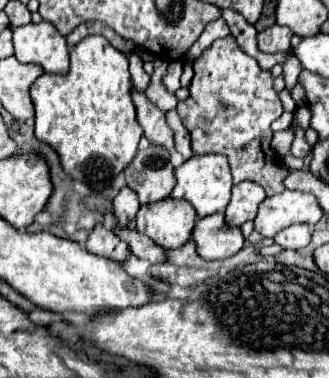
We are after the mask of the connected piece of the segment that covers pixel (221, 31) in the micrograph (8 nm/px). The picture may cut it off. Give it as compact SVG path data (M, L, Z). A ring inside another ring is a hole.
M216 19L216 21L212 21L212 23L208 23L208 25L204 27L202 35L198 37L198 41L186 51L184 59L186 59L186 61L194 61L206 47L210 47L210 43L214 43L216 39L226 37L226 35L230 35L230 29L228 29L228 25L226 25L224 19Z

